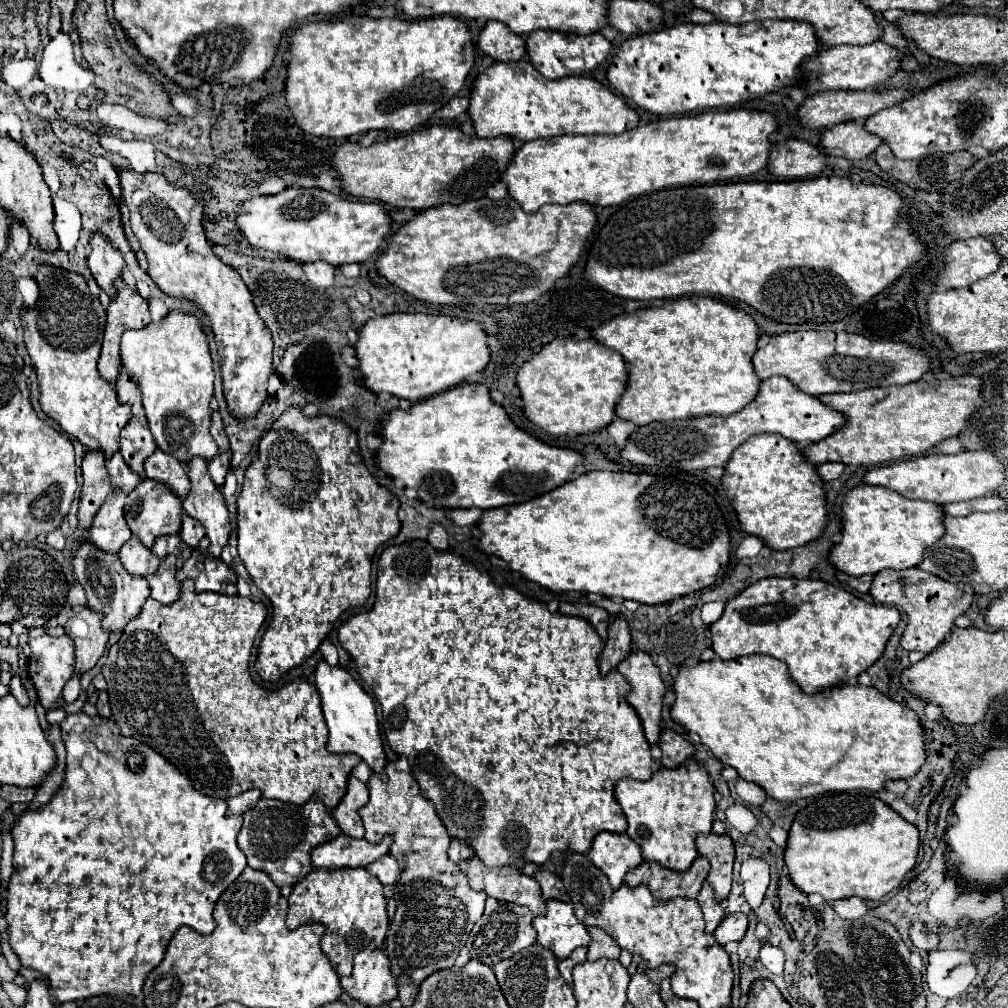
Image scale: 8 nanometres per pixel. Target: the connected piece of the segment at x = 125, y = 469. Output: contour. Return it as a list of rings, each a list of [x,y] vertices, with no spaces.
[[[119,452],[113,454],[113,458],[109,458],[109,462],[105,466],[107,466],[113,490],[119,488],[119,490],[123,490],[127,494],[141,482],[141,478],[135,472],[129,470],[129,466],[125,464],[125,460],[123,460],[123,456]]]

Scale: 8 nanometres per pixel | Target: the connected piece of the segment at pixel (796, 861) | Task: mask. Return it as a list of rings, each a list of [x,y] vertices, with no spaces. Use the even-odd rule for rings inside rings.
[[[861,792],[825,794],[797,812],[785,846],[785,866],[801,892],[821,894],[827,902],[851,896],[881,900],[915,866],[917,848],[917,828],[879,798]]]

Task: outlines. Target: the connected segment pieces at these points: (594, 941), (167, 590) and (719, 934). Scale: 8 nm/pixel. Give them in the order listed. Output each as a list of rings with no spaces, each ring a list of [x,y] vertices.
[[[589,928],[591,934],[591,946],[587,952],[587,960],[599,960],[599,958],[609,958],[609,960],[617,960],[621,954],[621,948],[617,944],[613,944],[611,936],[601,930],[601,928]]]
[[[167,556],[157,572],[147,578],[151,586],[151,598],[159,604],[173,604],[179,600],[179,588],[181,584],[175,578],[175,556]]]
[[[729,914],[713,932],[715,940],[725,946],[729,942],[739,942],[747,932],[747,916],[745,914]]]

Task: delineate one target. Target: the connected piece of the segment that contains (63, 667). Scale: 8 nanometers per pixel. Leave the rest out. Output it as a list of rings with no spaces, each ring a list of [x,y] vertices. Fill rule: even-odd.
[[[63,634],[59,638],[53,636],[39,636],[35,640],[29,640],[31,646],[31,658],[29,658],[29,678],[33,680],[37,688],[39,702],[45,710],[55,710],[63,704],[63,686],[75,672],[75,646],[73,642]]]

